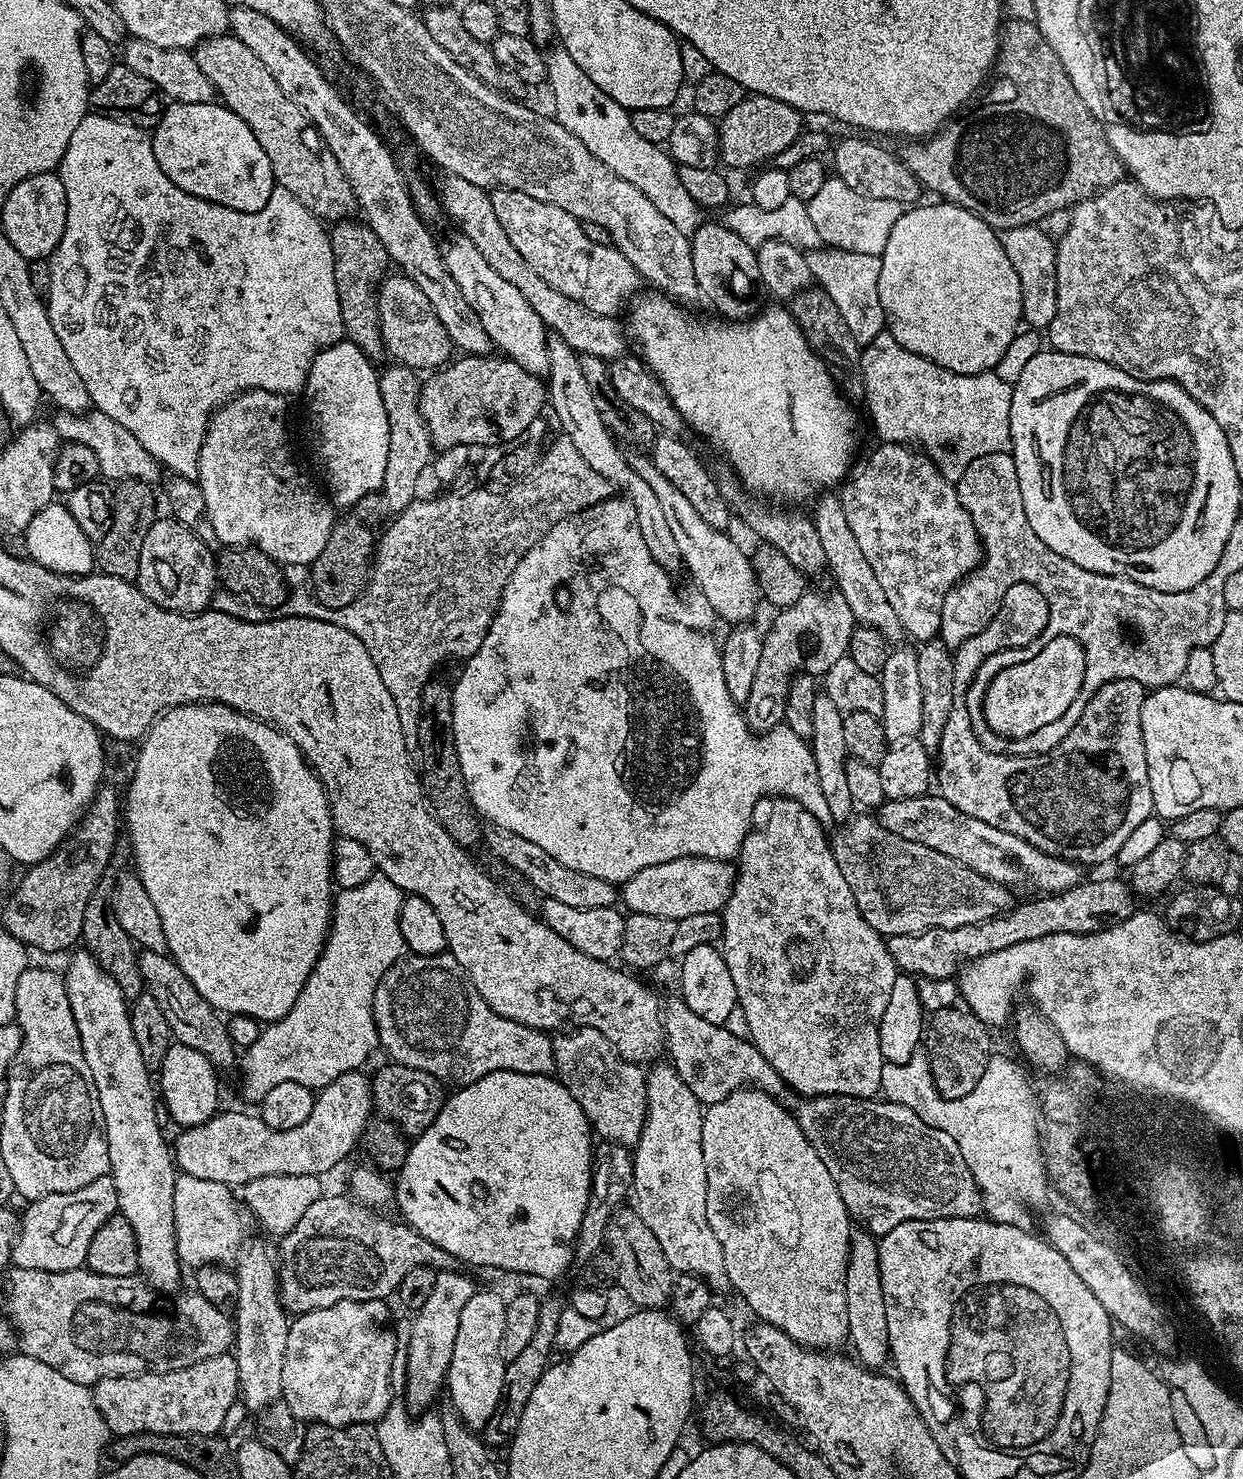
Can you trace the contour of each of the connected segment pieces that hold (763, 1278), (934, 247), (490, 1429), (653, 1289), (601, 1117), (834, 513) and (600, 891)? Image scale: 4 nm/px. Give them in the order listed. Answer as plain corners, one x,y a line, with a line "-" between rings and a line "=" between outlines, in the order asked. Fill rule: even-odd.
741,1086
737,1092
722,1098
722,1102
707,1105
702,1122
702,1154
706,1158
706,1218
710,1222
710,1230
714,1230
714,1238
722,1242
728,1283
733,1289
736,1287
740,1291
741,1298
748,1303
749,1310
756,1315
755,1319
782,1330
803,1348
836,1350
839,1349
836,1347
840,1343
843,1345
848,1339
846,1270
854,1220
848,1215
848,1207
846,1202
842,1202
842,1194
838,1194
838,1186
834,1178
830,1178
830,1170
826,1170
826,1162
818,1158
818,1150
814,1150
806,1134
802,1134
795,1115
789,1109
787,1112
780,1103
777,1097
761,1092
759,1088
=
936,203
940,204
909,207
894,222
890,242
879,256
882,270
878,274
878,298
882,298
887,332
894,334
906,350
954,374
976,376
996,369
1002,354
1021,331
1022,286
1010,258
1006,258
997,229
956,204
=
545,1299
540,1305
538,1326
534,1326
534,1338
530,1338
526,1350
522,1350
522,1354
518,1354
518,1358
505,1363
504,1389
502,1390
502,1398
498,1402
498,1410
482,1429
482,1439
485,1445
507,1445
518,1430
518,1426
522,1422
522,1410
526,1410
526,1402
530,1402
530,1394
534,1394
534,1386
538,1386
542,1374
548,1369
548,1365
553,1359
552,1350
554,1351
557,1347
556,1335
558,1334
559,1316
564,1309
563,1303
559,1304
556,1300
=
635,1207
617,1208
606,1226
604,1243
611,1257
615,1287
620,1287
636,1303
637,1309
660,1310
671,1301
674,1295
674,1270
666,1262
662,1246
658,1246
658,1238
654,1238
650,1226
642,1222
=
580,1026
561,1032
564,1033
552,1041
555,1071
560,1083
574,1094
597,1137
604,1136
600,1138
613,1144
635,1146
640,1141
644,1119
648,1116
645,1069
623,1060
597,1028
=
821,495
815,504
814,523
822,542
822,550
826,550
826,568
827,571
832,571
832,576
836,579
835,591
846,602
846,606
850,606
853,621
857,625
873,628
885,638
901,635
898,614
894,614
894,606
890,606
886,590
882,590
874,570
870,570
870,562
866,562
866,554
862,554
854,534
850,531
850,522
846,522
846,514
842,514
839,495
=
489,827
484,834
485,845
488,844
491,852
520,875
524,876
545,899
565,903
566,906
579,909
610,908
615,905
618,898
618,890
613,881
602,878
594,878
580,871
571,870
568,866
562,866
556,858
546,854
542,846
527,841
521,835
506,831
505,828

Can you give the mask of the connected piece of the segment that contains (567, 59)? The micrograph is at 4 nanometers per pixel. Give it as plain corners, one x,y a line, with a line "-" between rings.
563,46
555,47
551,51
549,49
545,55
546,82
552,88
552,100
556,110
554,118
578,137
596,158
605,162
620,178
630,181
646,194
650,202
653,202
682,234
693,235
703,224
704,214
700,205
694,203
686,188
681,185
677,176
677,165
670,154
661,145
642,138
638,130
634,129
629,109
614,102
609,95
598,89

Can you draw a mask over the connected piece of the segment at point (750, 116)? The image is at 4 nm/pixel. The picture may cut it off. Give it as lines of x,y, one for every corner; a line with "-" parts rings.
745,95
744,100
719,121
719,159
725,160
728,168
745,170
751,170
763,160
771,161
805,131
804,120
805,113
778,98

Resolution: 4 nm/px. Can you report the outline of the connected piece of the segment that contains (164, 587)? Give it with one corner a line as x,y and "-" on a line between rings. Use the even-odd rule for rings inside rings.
157,518
150,530
146,530
146,542
142,542
142,559
138,561
134,583
160,608
185,614
203,612
218,589
216,556
190,528
171,518

